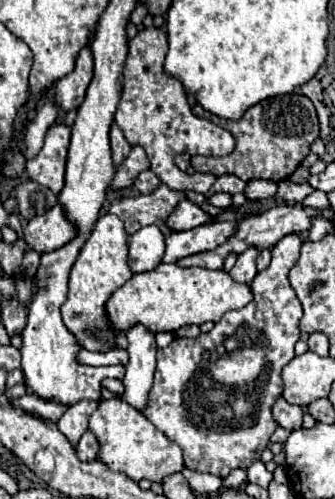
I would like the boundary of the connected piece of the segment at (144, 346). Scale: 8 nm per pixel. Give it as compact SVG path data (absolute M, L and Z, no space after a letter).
M135 325L135 329L127 331L127 373L123 377L123 397L131 407L137 411L143 411L147 407L147 397L153 385L153 373L155 373L155 335L147 333L143 325Z

